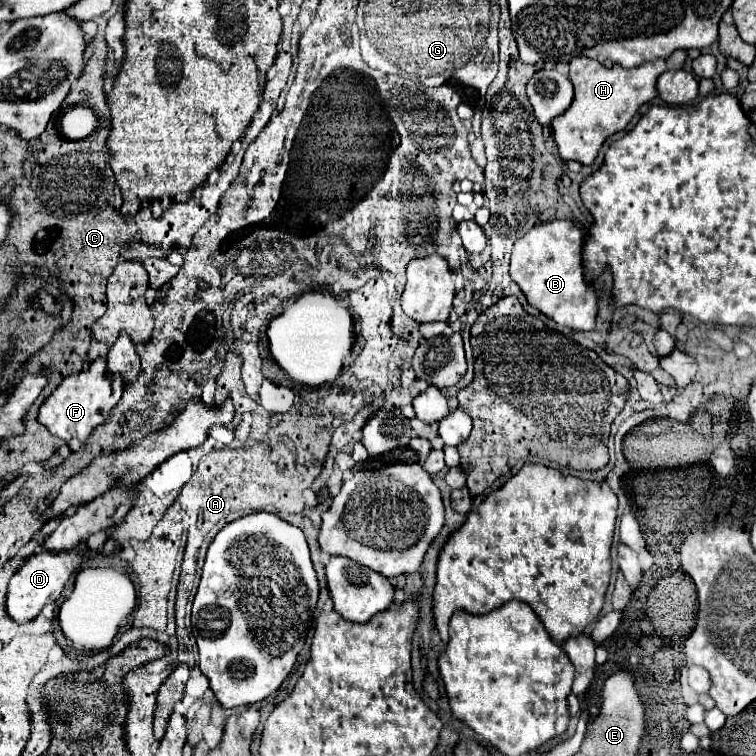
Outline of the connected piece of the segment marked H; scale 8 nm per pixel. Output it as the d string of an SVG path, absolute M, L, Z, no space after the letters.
M680 49L668 57L668 67L666 67L666 59L658 59L658 61L642 63L634 69L624 69L620 65L606 69L602 63L594 59L576 57L570 63L570 81L576 91L574 101L570 109L566 109L562 115L558 115L552 121L554 139L558 143L560 157L564 161L580 161L584 165L590 165L596 159L596 153L600 151L602 143L610 135L624 131L630 119L634 117L634 113L640 109L640 105L656 97L656 79L666 69L680 69L684 57L686 51Z

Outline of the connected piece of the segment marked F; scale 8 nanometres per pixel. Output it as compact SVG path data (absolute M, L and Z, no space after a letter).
M98 357L96 361L90 361L88 367L78 375L68 375L62 379L58 389L42 403L38 421L56 437L70 441L72 437L78 437L80 441L86 441L94 427L102 425L108 419L108 413L118 405L122 397L124 381L116 377L116 381L106 371L106 359Z

